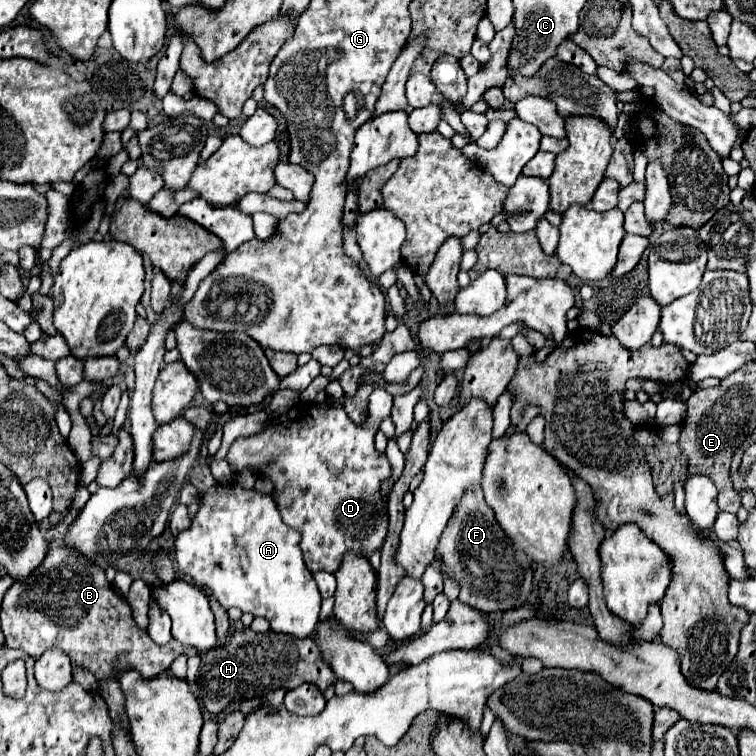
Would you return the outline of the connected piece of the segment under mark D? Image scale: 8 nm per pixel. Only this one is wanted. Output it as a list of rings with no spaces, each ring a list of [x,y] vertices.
[[[374,388],[368,398],[369,418],[365,420],[365,424],[353,424],[343,406],[335,400],[325,402],[299,400],[287,414],[275,418],[275,424],[265,426],[263,432],[237,438],[227,452],[227,462],[231,468],[235,468],[233,472],[241,472],[249,466],[253,468],[271,466],[271,470],[259,472],[273,480],[275,488],[271,496],[281,512],[283,522],[301,534],[303,560],[311,572],[325,570],[333,574],[337,572],[345,552],[369,558],[385,542],[389,524],[385,512],[387,496],[381,494],[381,484],[391,480],[391,464],[387,456],[379,456],[373,438],[379,430],[379,422],[390,415],[391,404],[393,404],[391,394],[387,394],[383,388]]]

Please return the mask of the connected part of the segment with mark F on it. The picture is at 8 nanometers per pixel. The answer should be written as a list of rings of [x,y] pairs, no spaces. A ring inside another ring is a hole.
[[[481,486],[469,488],[469,492],[465,492],[461,498],[461,504],[457,504],[437,544],[437,558],[443,564],[443,572],[459,582],[459,600],[483,614],[523,606],[531,594],[531,562],[525,552],[513,546],[509,536],[495,520],[493,510],[485,502]]]

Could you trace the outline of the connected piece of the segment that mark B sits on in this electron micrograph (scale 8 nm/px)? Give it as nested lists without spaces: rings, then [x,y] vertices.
[[[65,544],[51,546],[45,554],[41,568],[37,568],[37,572],[33,572],[33,576],[29,576],[25,584],[15,582],[7,590],[1,604],[1,630],[5,634],[5,646],[19,648],[31,658],[39,658],[49,648],[61,648],[73,664],[91,670],[97,680],[105,680],[109,676],[119,678],[113,672],[113,660],[119,660],[119,674],[123,674],[125,666],[133,666],[141,672],[141,676],[153,678],[161,672],[167,672],[177,656],[197,654],[195,648],[185,648],[185,644],[177,644],[177,640],[171,640],[167,646],[157,646],[149,638],[149,634],[135,624],[127,600],[113,588],[113,584],[107,582],[105,572],[95,564],[89,564],[85,556],[77,556],[73,548],[65,548]]]

